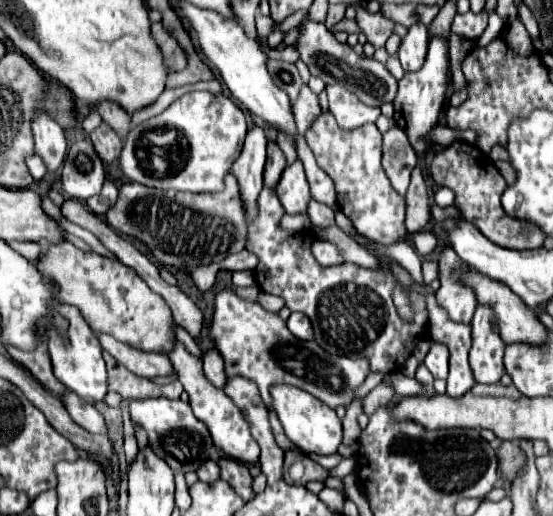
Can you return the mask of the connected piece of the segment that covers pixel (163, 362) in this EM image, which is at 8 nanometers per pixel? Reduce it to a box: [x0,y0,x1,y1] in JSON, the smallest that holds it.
[98,334,174,378]

